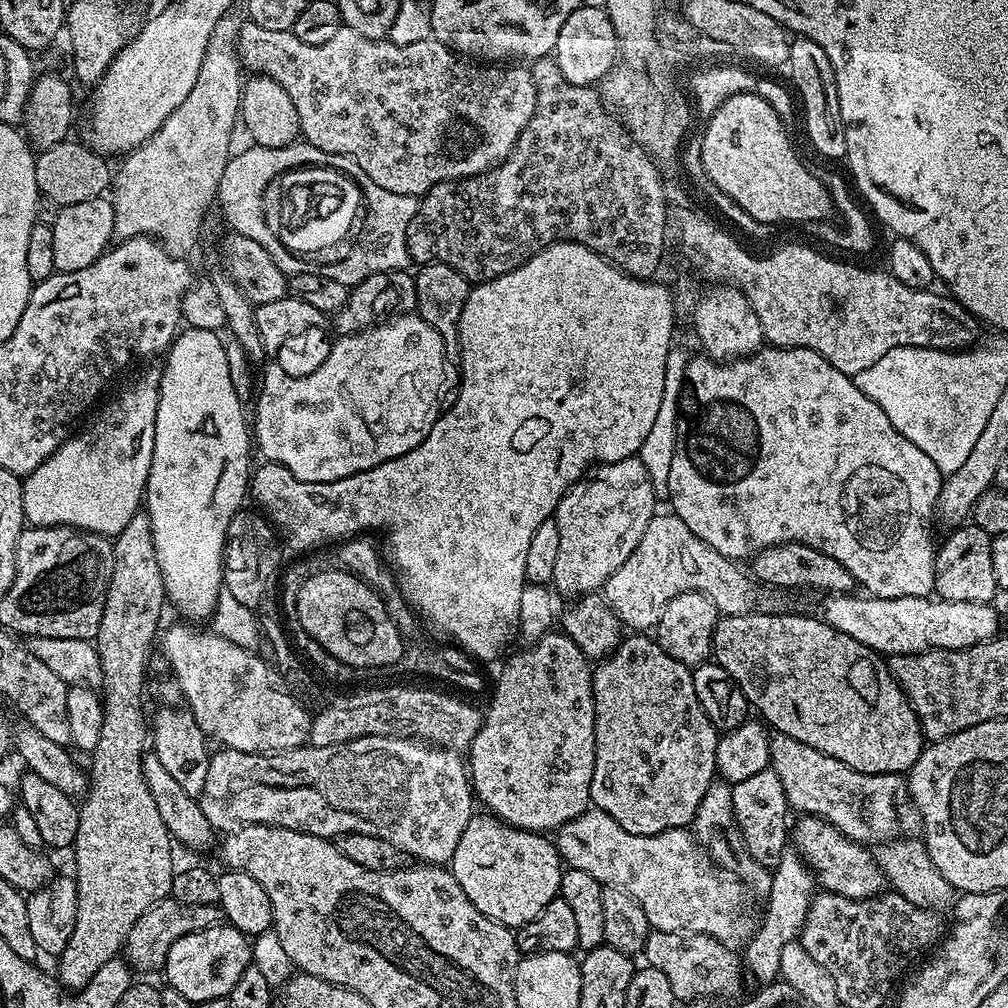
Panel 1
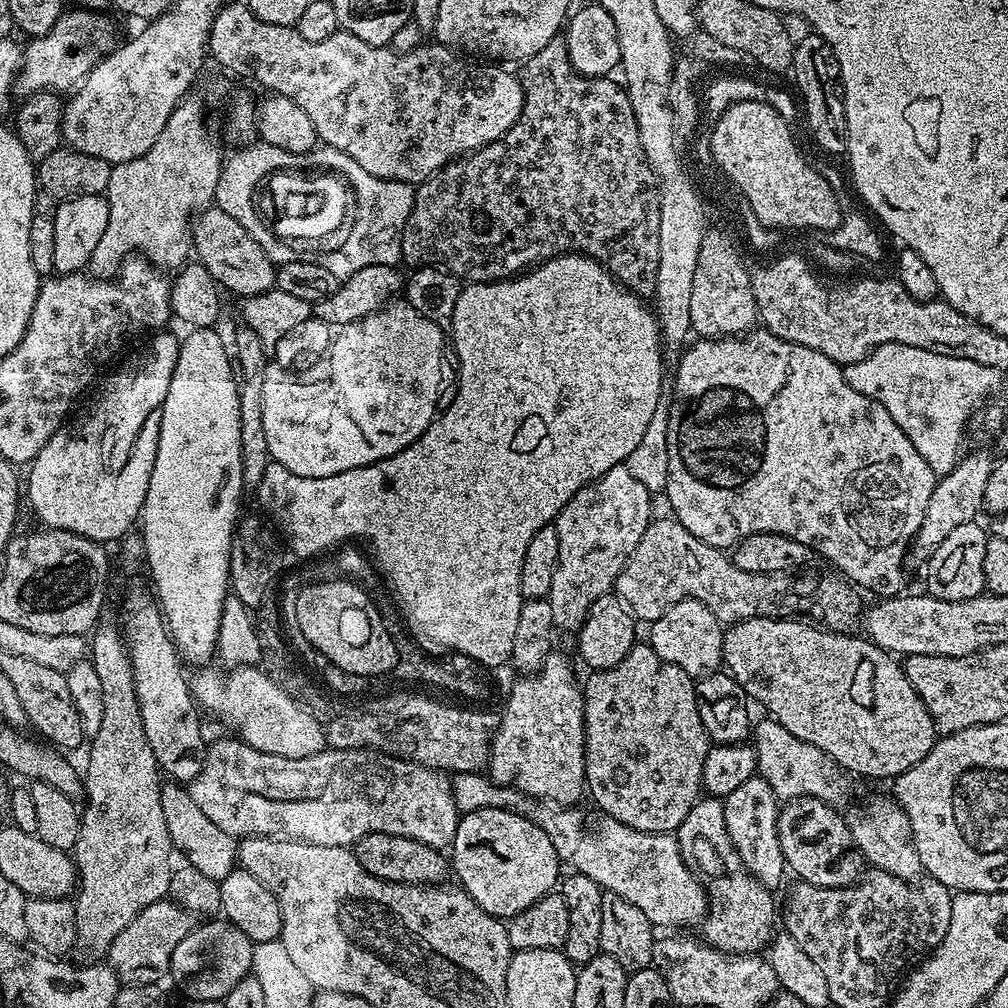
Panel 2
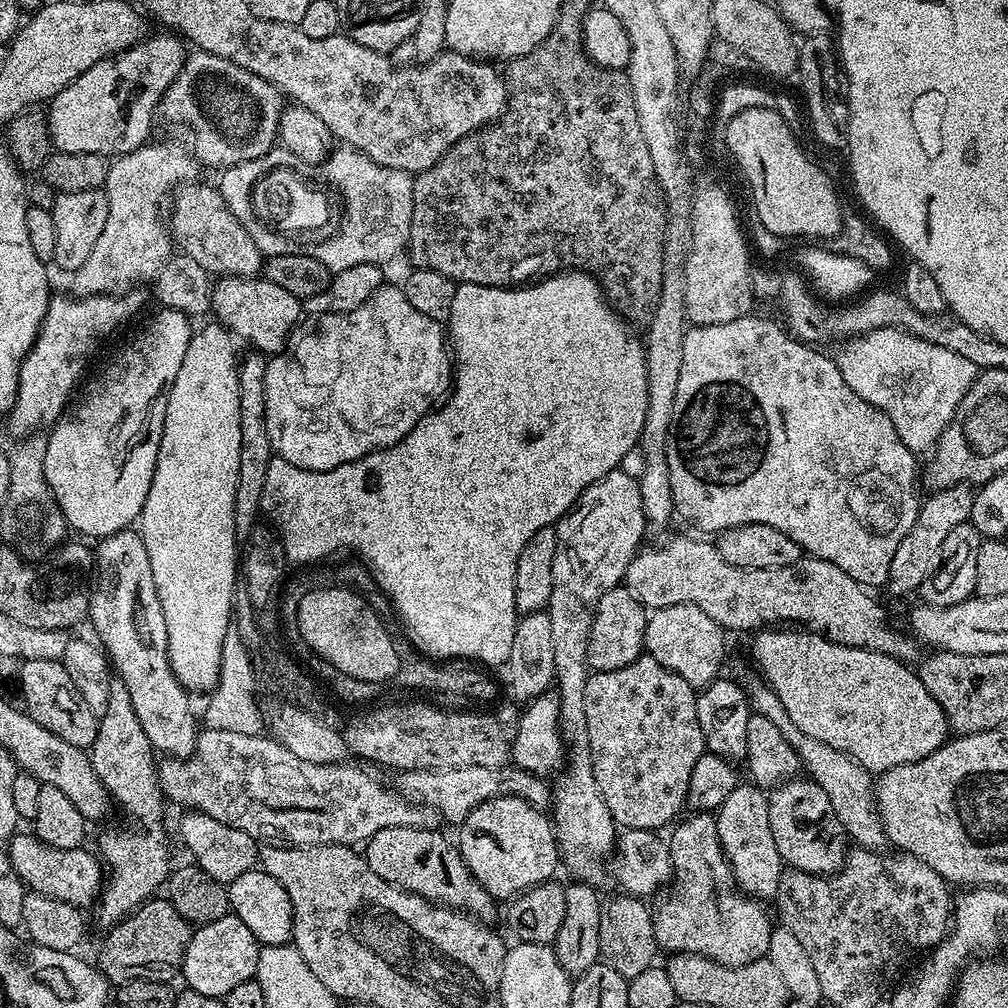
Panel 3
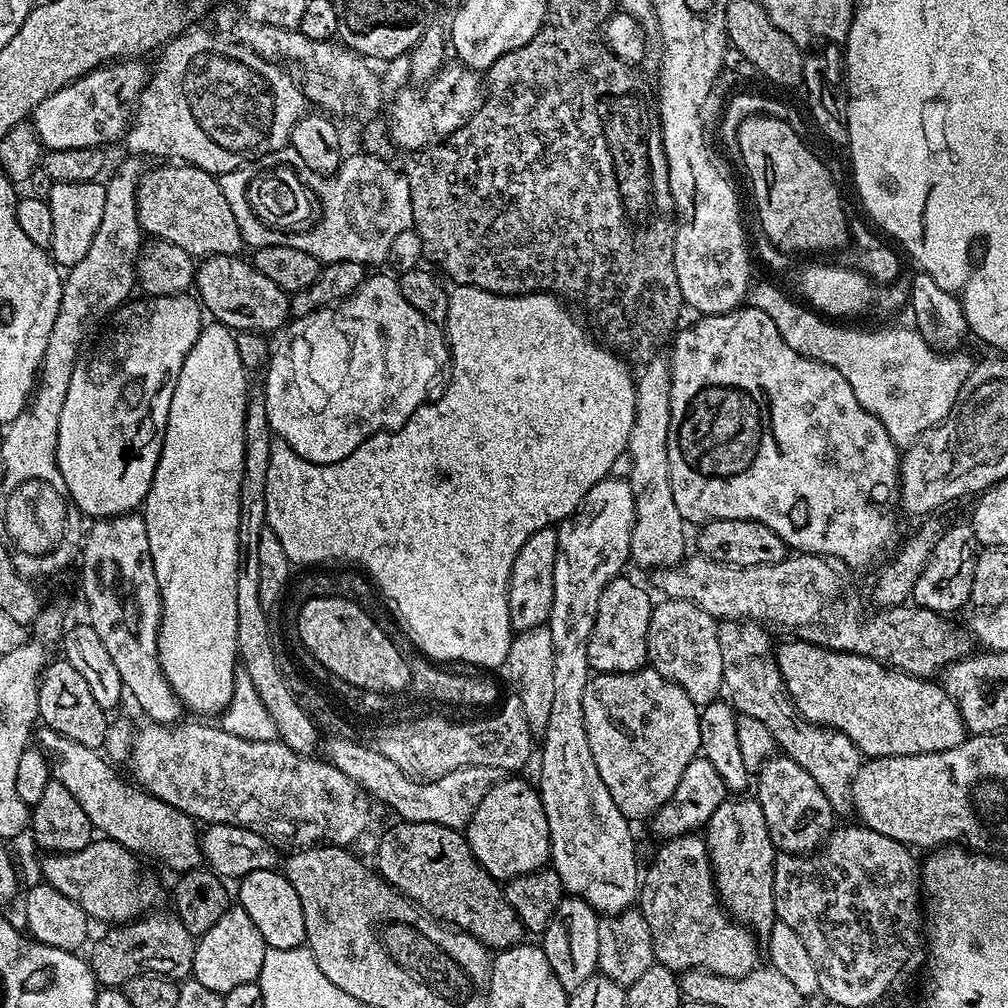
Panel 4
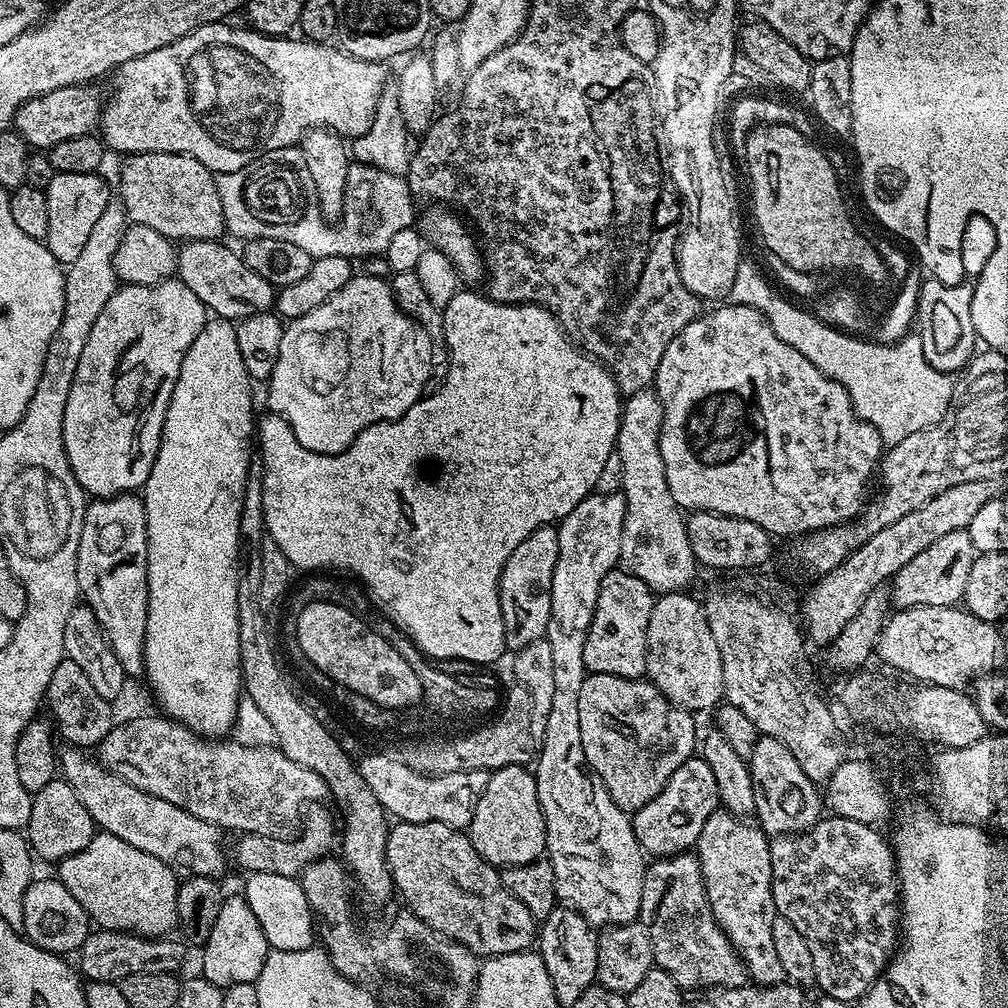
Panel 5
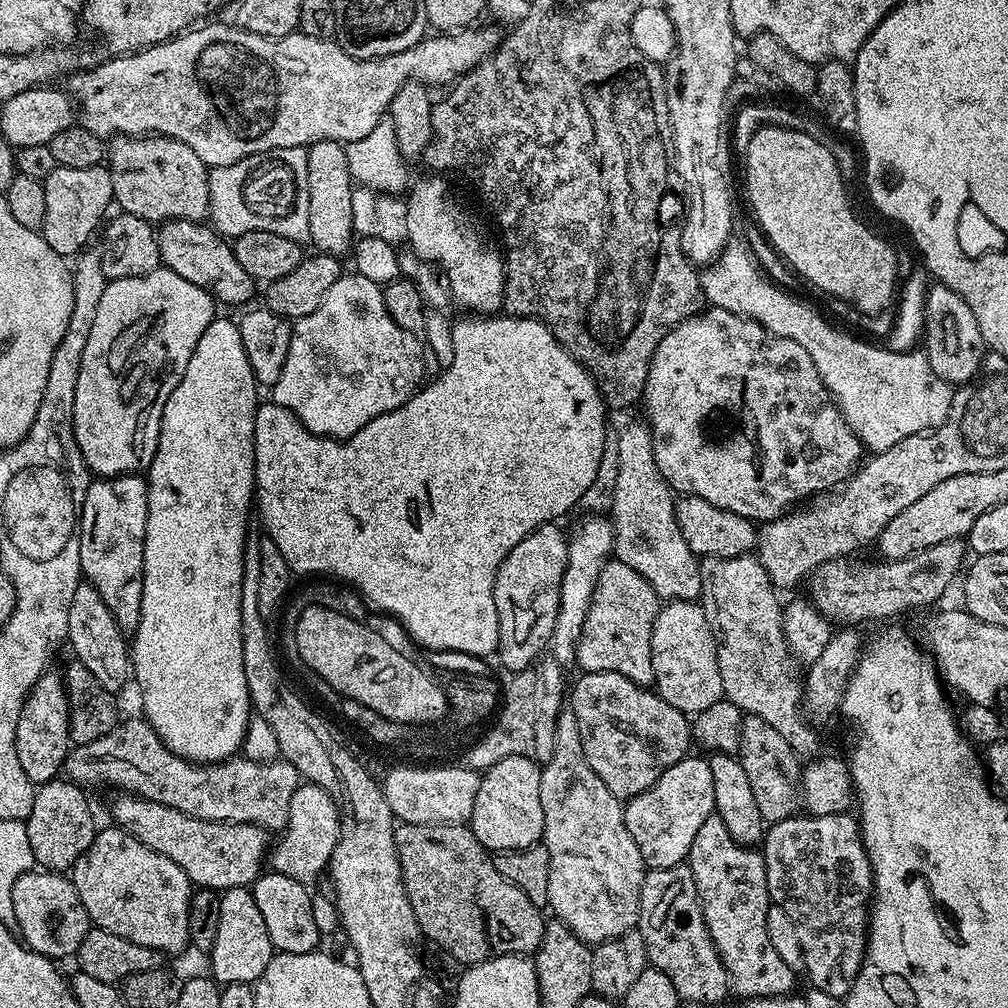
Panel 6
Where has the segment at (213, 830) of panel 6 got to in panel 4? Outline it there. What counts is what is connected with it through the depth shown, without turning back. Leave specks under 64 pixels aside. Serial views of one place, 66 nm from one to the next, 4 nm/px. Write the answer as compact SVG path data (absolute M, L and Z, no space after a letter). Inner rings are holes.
M41 727L39 732L38 747L48 760L51 779L62 782L62 786L74 794L78 806L86 810L86 818L90 818L97 833L126 846L141 857L156 855L176 874L201 867L201 837L192 817L151 796L135 783L124 784L112 769L115 767L97 749L82 746L82 742L74 742L46 727Z

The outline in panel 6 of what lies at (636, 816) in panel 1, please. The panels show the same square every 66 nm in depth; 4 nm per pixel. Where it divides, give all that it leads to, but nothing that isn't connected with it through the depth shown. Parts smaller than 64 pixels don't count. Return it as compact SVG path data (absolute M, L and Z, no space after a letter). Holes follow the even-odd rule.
M581 671L576 685L572 688L572 704L570 710L574 718L578 718L578 734L582 734L582 750L586 754L586 762L602 782L614 794L616 799L627 802L633 796L642 794L662 778L670 766L689 755L688 744L693 743L690 720L685 713L679 712L670 702L656 695L651 687L630 682L630 678L622 678L622 674L613 672Z

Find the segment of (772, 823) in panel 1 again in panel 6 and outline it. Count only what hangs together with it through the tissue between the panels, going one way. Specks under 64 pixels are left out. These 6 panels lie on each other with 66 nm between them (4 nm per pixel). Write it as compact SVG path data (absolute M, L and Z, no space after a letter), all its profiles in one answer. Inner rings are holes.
M713 814L698 829L686 863L694 874L704 921L728 971L731 991L745 1000L789 995L795 989L797 973L782 962L766 934L770 901L763 855L755 847L739 844L726 830L726 822Z

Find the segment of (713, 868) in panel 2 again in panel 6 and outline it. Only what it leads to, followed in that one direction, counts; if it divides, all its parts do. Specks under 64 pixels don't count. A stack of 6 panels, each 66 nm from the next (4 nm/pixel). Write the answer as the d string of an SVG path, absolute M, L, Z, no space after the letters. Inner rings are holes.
M687 863L675 864L669 868L653 868L645 871L644 881L642 882L642 890L640 891L640 922L638 931L642 934L642 938L646 942L646 954L648 955L648 963L653 968L662 970L666 974L666 978L670 978L670 982L674 982L674 990L678 993L681 1001L692 1004L720 1004L727 996L730 996L730 985L728 982L728 971L722 962L722 958L718 954L718 950L714 946L714 942L708 933L708 927L704 921L702 914L702 906L700 905L700 895L694 886L694 874L688 869Z

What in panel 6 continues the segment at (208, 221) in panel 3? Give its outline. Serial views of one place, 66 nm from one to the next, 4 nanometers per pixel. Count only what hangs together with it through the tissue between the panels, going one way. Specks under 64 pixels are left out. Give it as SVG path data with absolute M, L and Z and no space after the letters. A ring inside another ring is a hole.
M153 135L151 138L113 136L106 148L106 164L112 173L112 198L120 212L129 212L149 222L165 220L203 221L209 215L210 182L209 167L186 146L169 136Z

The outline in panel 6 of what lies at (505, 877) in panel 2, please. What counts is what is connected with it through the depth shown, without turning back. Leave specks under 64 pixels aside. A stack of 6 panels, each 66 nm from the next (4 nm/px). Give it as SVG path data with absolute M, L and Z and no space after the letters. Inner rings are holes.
M532 756L502 758L502 762L494 762L494 766L483 769L478 794L474 798L470 827L480 845L488 849L489 853L514 852L541 843L544 835L544 815L540 793L540 769L541 765Z

